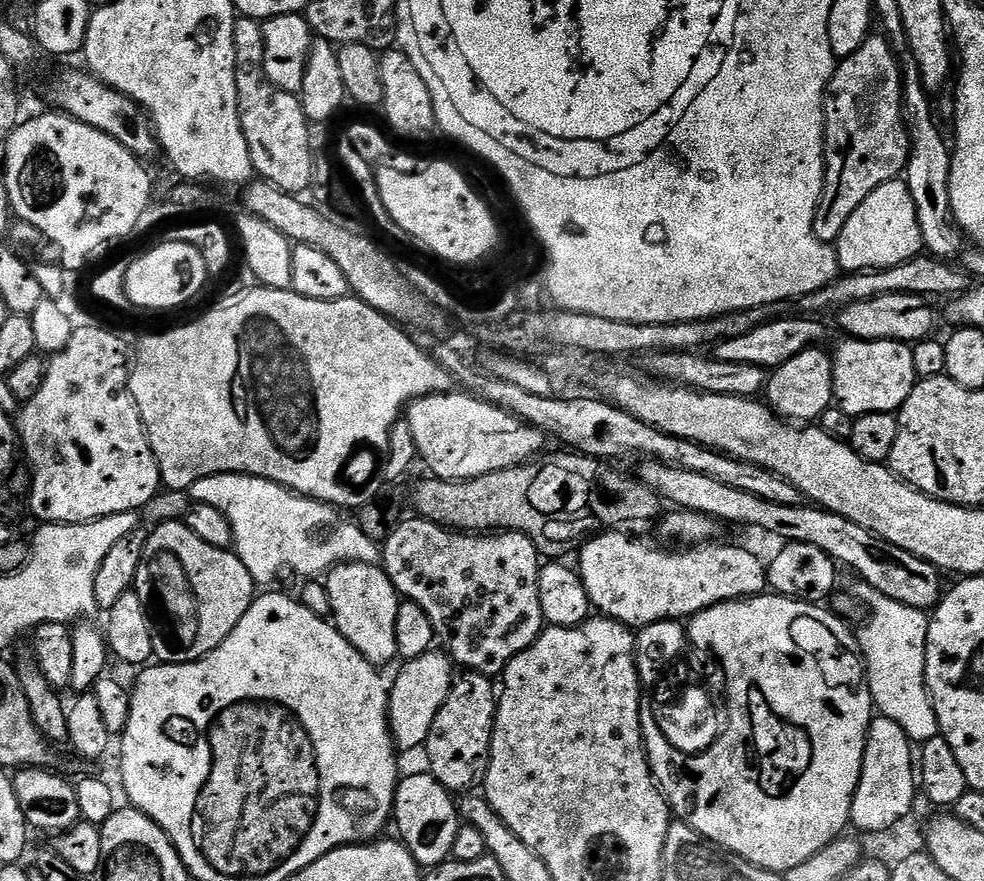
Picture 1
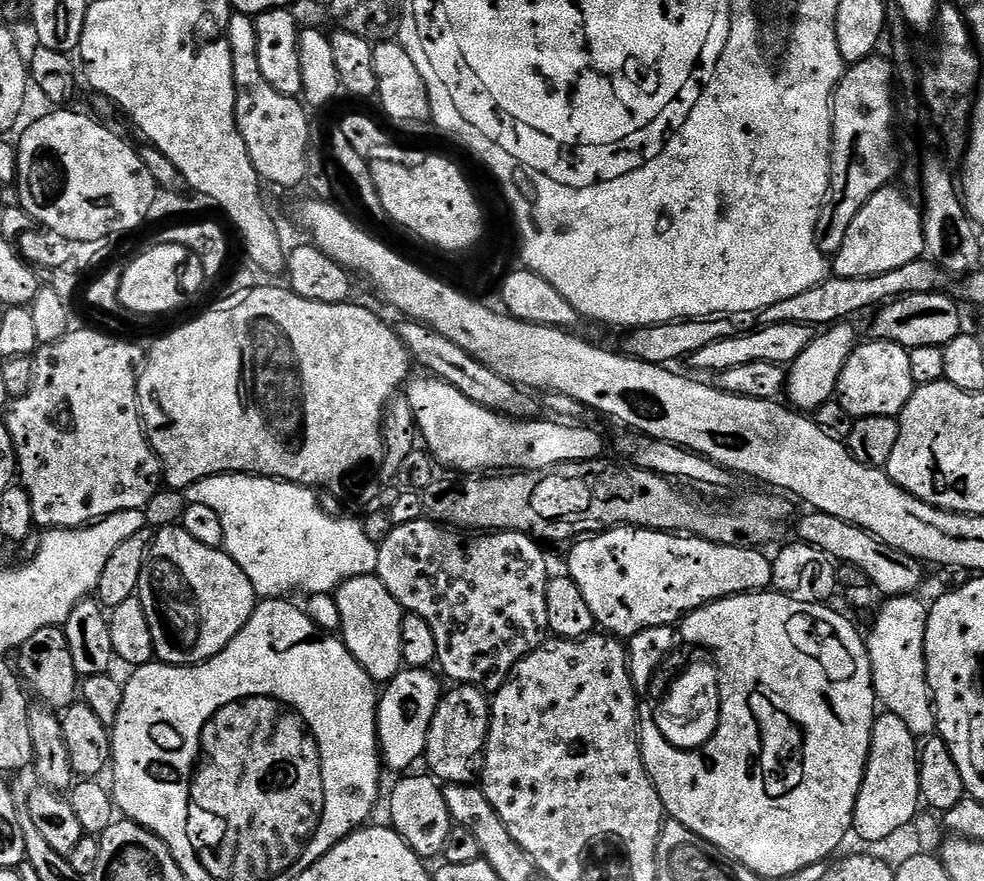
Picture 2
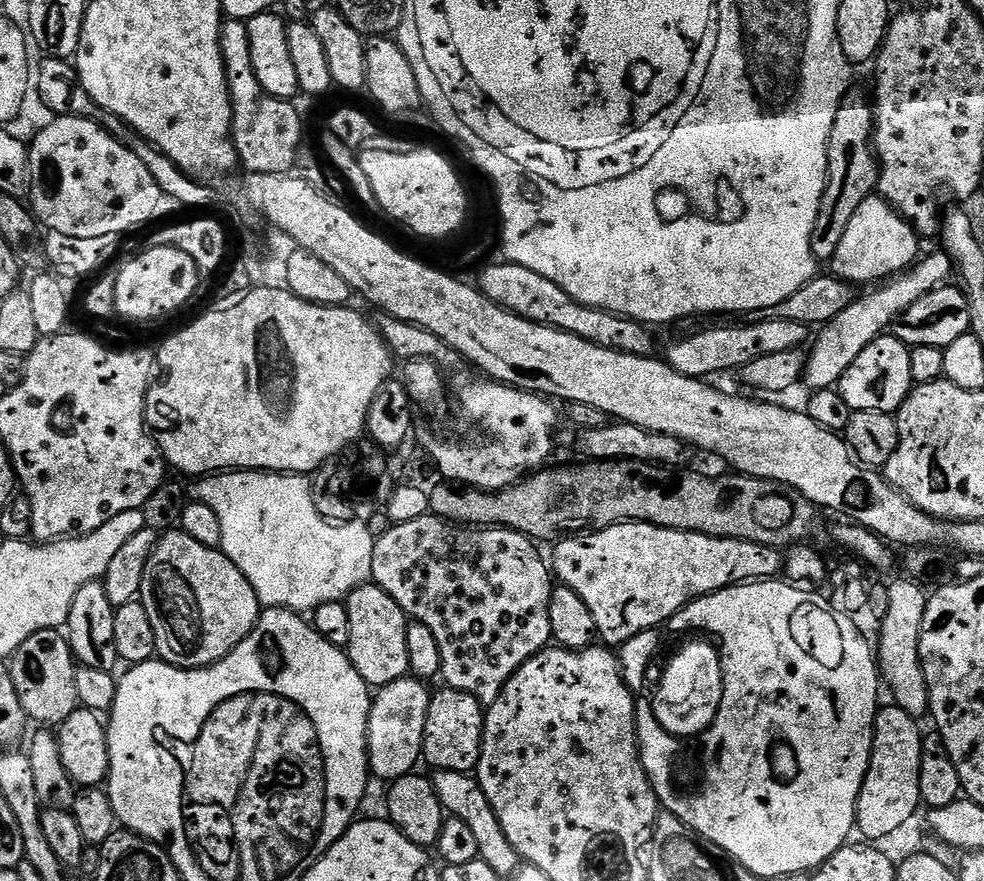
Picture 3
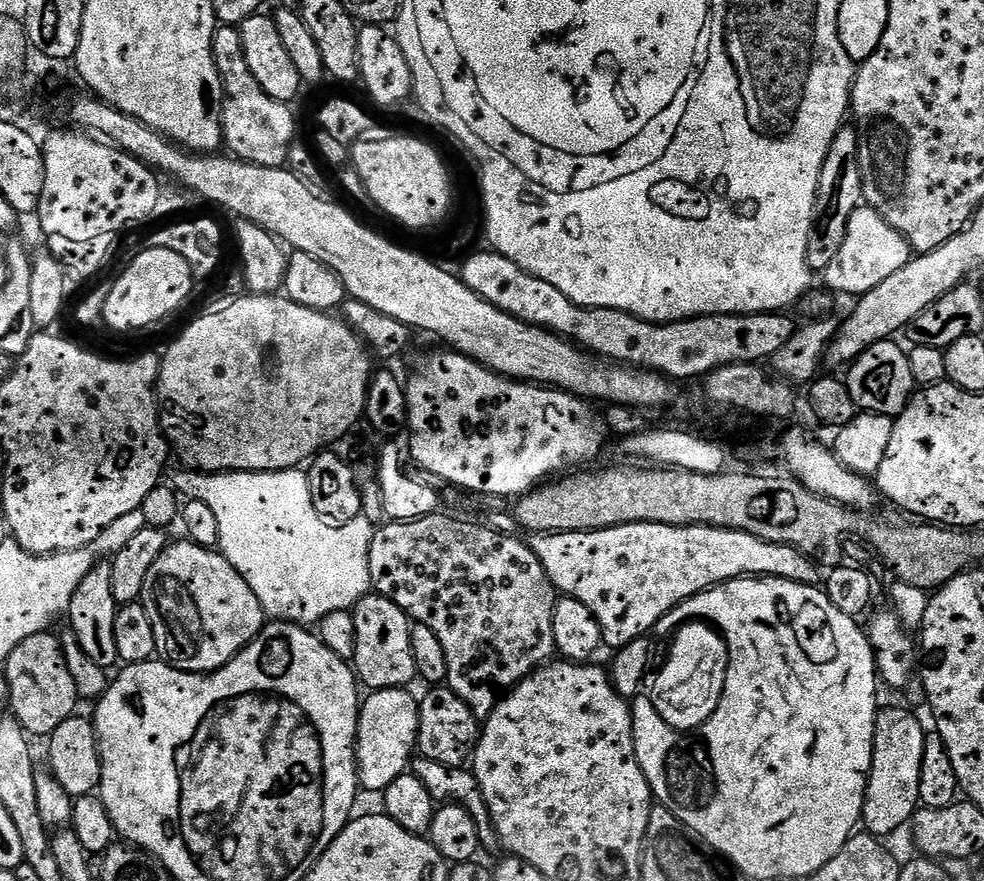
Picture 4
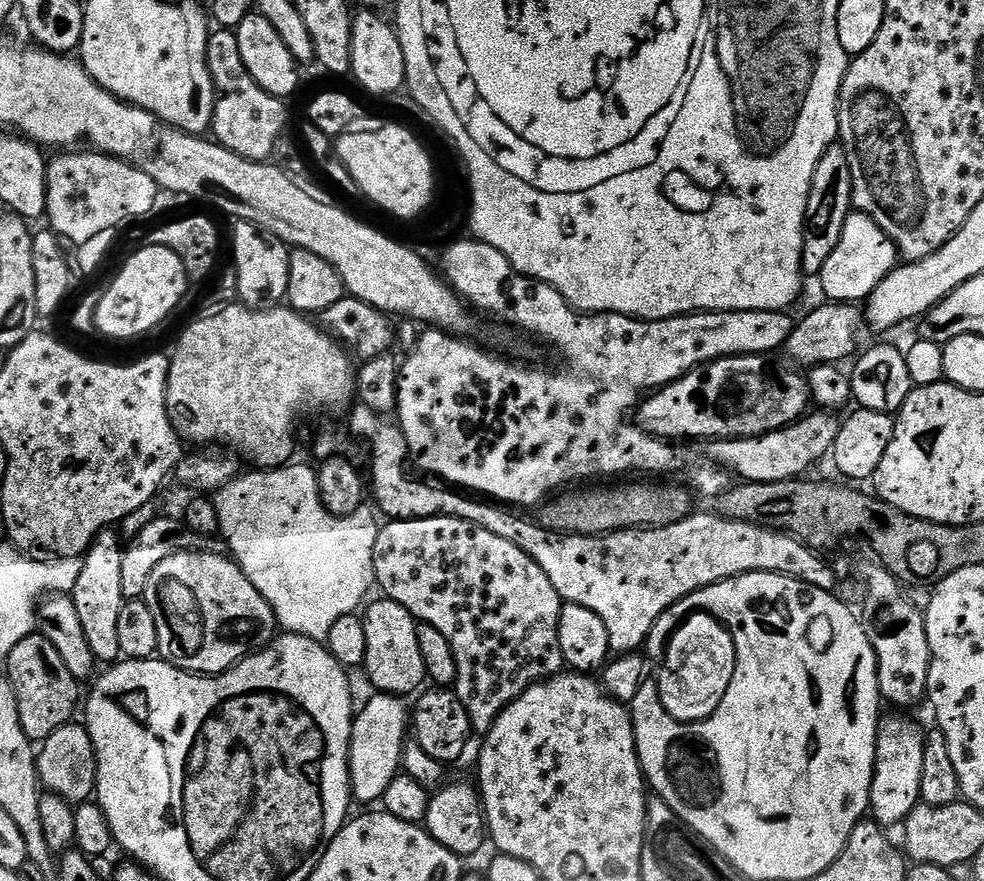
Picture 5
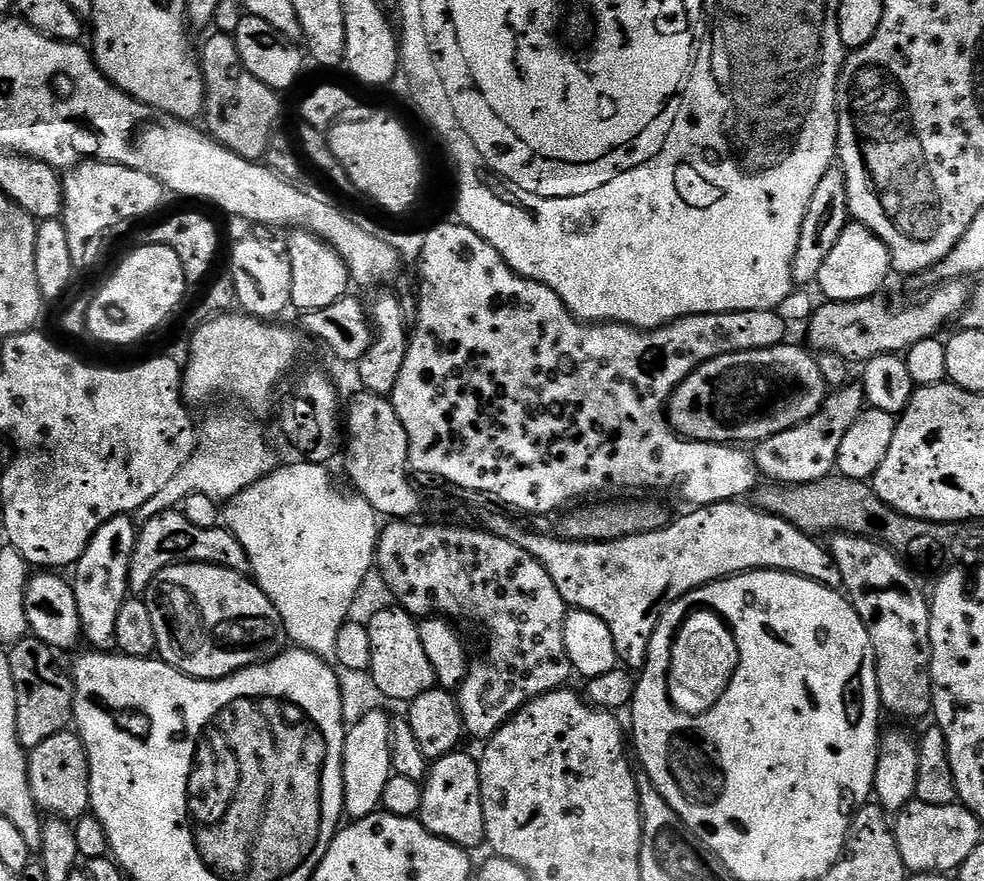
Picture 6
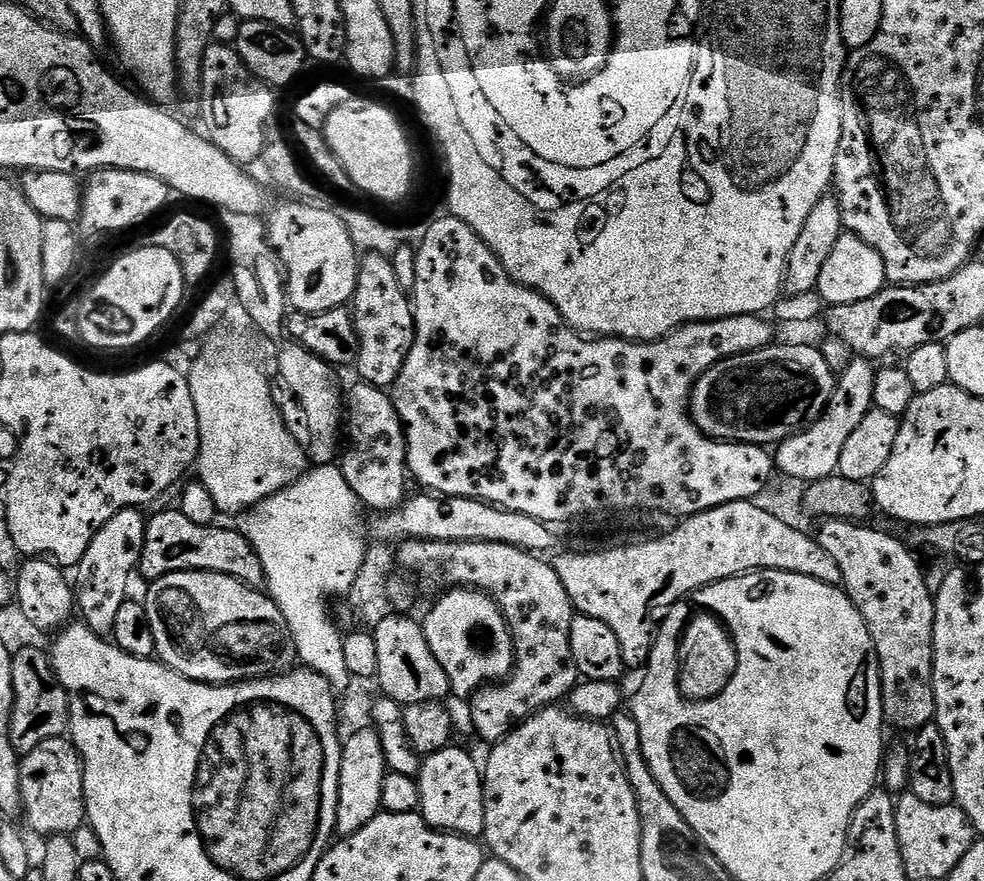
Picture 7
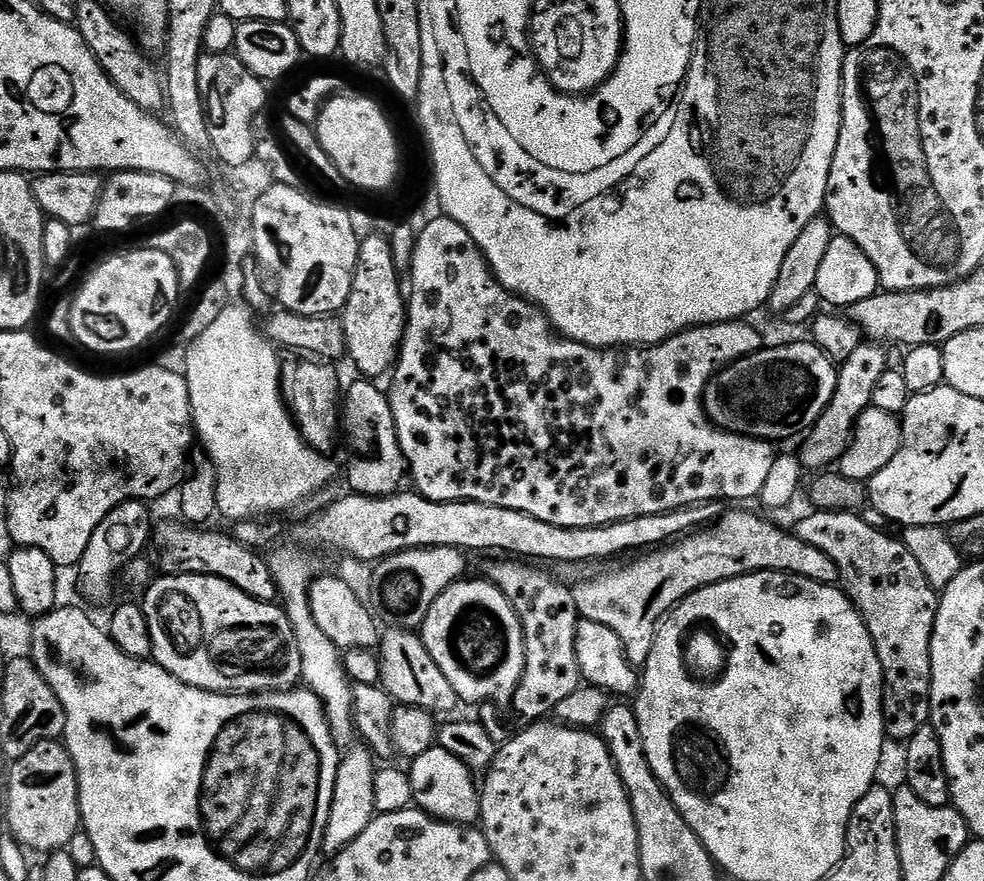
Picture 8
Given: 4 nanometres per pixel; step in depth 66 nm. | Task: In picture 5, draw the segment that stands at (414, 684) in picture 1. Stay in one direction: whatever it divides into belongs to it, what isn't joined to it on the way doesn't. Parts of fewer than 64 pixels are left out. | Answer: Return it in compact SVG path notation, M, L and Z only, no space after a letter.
M372 694L364 709L355 713L352 721L352 741L348 755L348 769L352 779L352 794L364 806L383 801L386 786L401 775L404 763L404 746L410 736L410 708L399 696Z

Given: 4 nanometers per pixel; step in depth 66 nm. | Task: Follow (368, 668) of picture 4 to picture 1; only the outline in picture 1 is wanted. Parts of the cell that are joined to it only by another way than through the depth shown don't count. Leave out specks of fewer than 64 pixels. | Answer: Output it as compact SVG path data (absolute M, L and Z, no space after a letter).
M379 563L337 564L326 573L326 587L330 594L331 619L346 642L350 642L350 646L354 646L354 650L358 650L358 654L371 664L385 666L391 660L395 661L398 638L394 634L394 626L398 626L402 597L383 567Z

